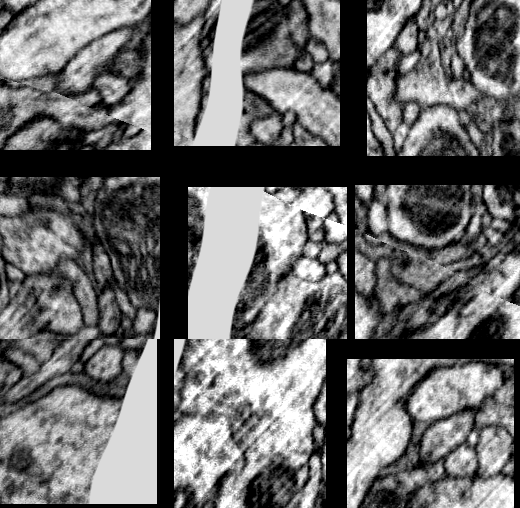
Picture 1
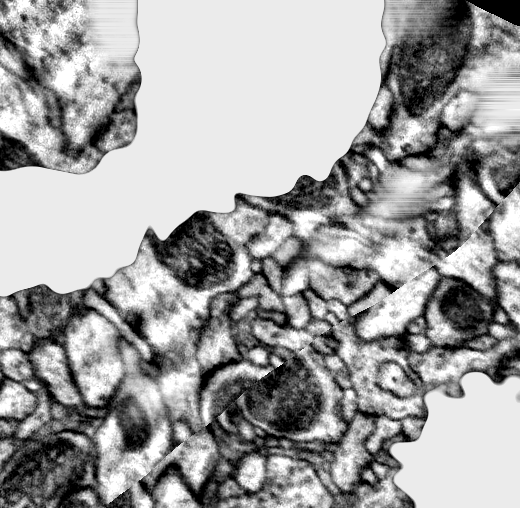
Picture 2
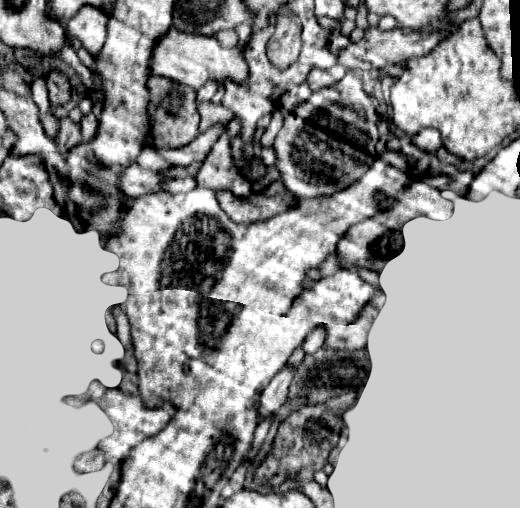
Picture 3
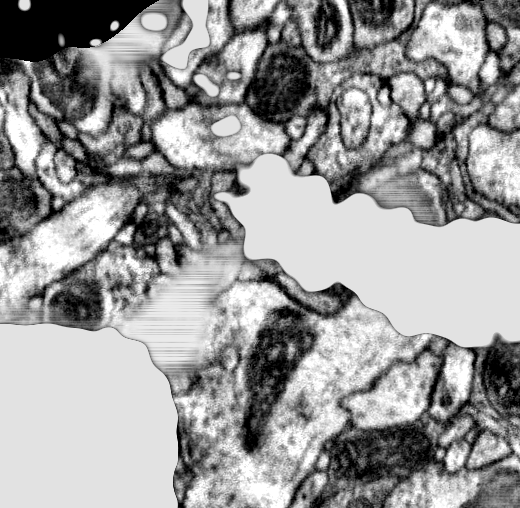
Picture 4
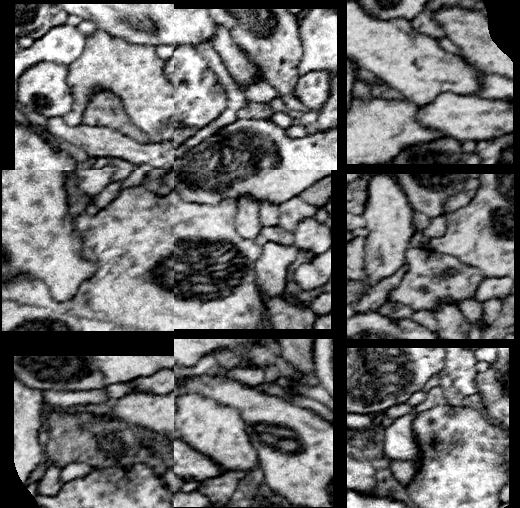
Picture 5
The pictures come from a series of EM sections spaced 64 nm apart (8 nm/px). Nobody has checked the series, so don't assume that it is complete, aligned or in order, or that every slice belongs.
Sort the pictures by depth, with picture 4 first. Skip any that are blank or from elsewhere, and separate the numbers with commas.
4, 3, 2, 5, 1

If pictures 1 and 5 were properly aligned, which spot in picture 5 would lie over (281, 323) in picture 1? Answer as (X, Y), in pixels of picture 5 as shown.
(190, 229)

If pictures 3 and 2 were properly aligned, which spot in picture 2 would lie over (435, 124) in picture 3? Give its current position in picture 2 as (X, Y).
(262, 489)

